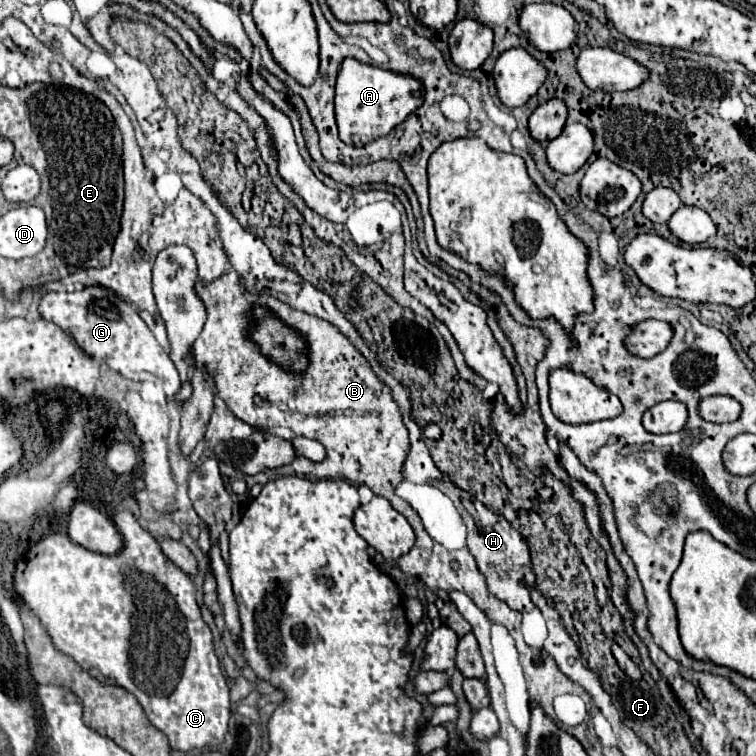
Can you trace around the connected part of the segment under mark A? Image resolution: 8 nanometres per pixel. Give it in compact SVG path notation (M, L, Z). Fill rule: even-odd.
M348 57L340 65L336 81L334 111L336 111L338 135L346 145L362 147L366 143L372 143L388 135L412 111L416 111L422 105L422 101L424 101L422 83L418 79L384 71L380 67L372 67Z

